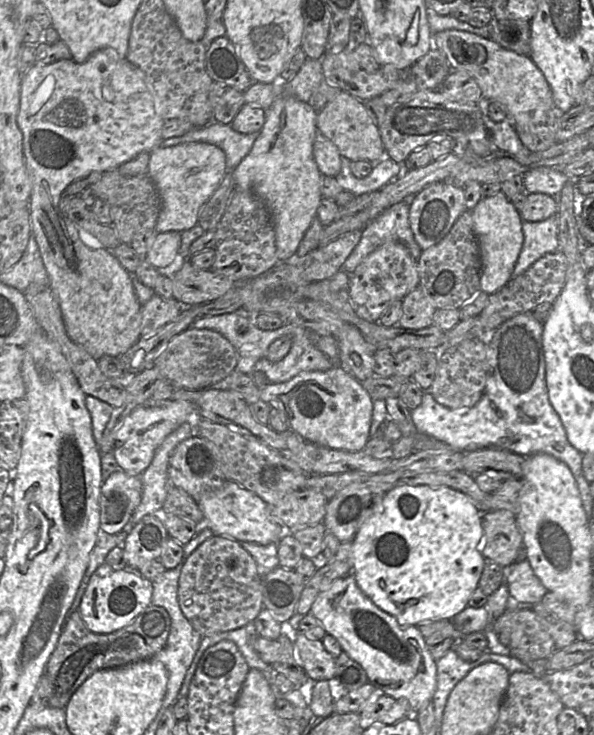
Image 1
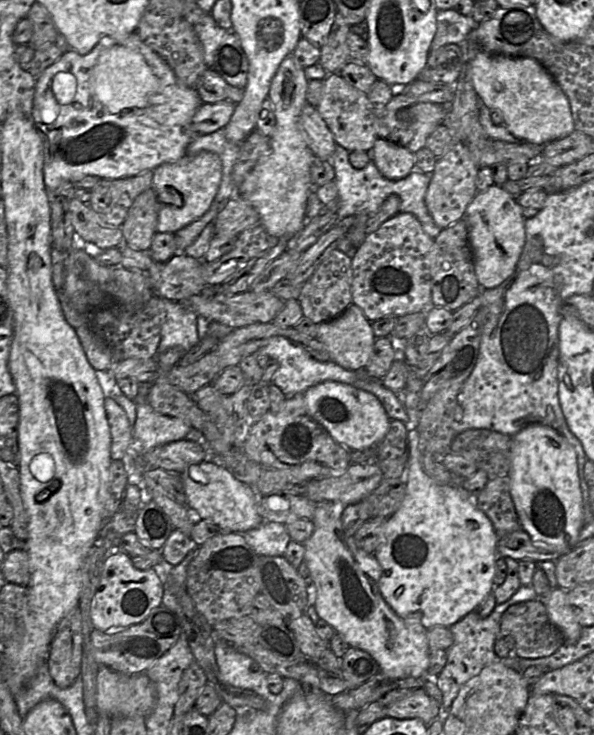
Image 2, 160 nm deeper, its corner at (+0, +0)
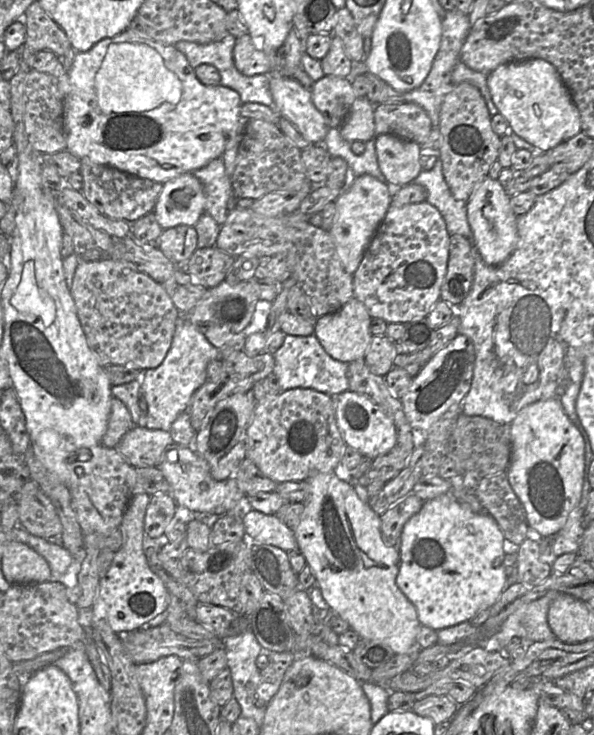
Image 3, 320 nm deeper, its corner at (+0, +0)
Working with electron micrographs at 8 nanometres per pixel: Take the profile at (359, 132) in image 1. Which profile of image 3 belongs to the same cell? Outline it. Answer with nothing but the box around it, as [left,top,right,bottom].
[310,75,357,128]

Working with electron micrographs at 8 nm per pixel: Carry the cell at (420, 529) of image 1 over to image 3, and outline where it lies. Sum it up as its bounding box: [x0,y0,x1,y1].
[396,491,507,631]

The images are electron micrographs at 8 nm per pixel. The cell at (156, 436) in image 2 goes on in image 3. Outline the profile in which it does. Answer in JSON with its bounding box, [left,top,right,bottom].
[137,313,220,431]

